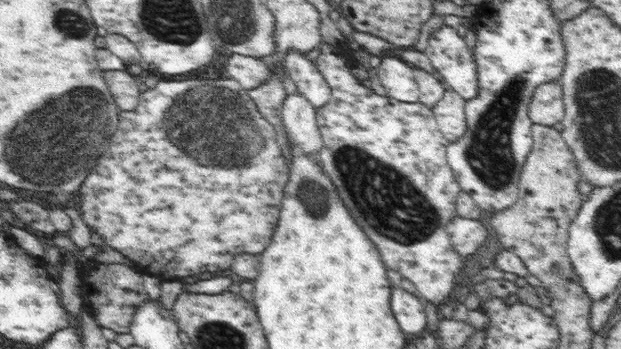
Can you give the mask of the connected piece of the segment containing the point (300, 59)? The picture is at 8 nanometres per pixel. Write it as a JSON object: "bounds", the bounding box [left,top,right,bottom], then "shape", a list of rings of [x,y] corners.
{"bounds":[284,49,331,110],"shape":[[[292,49],[285,54],[284,64],[289,78],[296,84],[297,91],[303,94],[316,110],[327,104],[331,88],[318,71],[315,61],[310,61],[308,56]]]}

